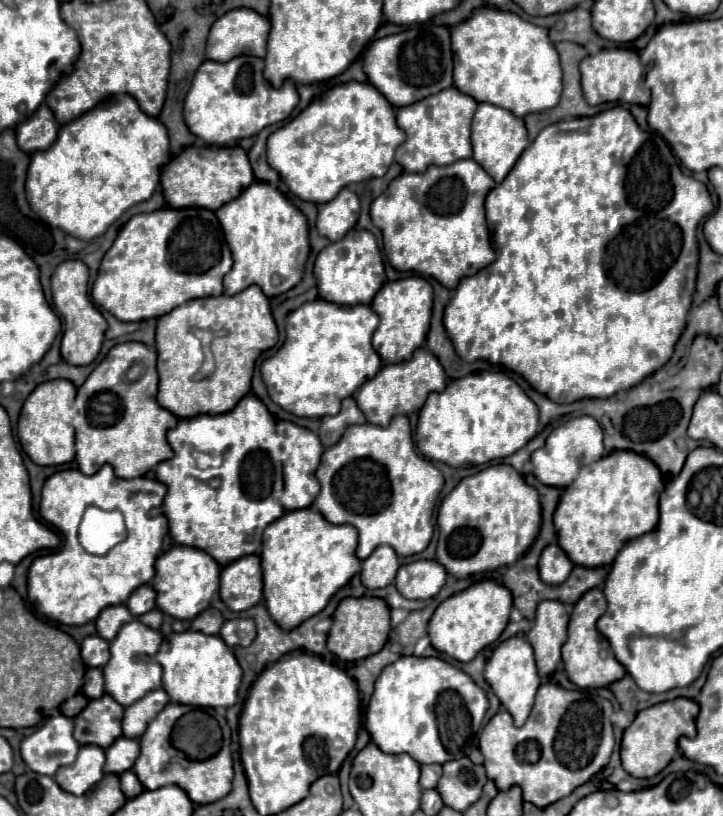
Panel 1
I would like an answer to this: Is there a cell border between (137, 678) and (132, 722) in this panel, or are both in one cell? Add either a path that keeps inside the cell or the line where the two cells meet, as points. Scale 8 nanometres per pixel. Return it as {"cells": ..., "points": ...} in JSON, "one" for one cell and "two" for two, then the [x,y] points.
{"cells":"two","points":[[125,707],[137,703],[137,700],[141,700],[141,698],[143,698],[143,696],[146,696],[149,692],[152,692],[154,689],[162,687]]}

